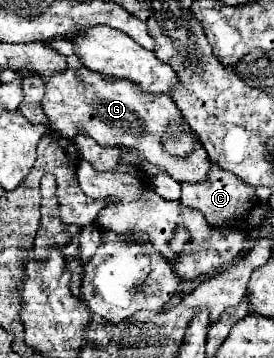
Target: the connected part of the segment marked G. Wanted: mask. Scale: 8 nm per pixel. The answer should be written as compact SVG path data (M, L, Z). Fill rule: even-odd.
M55 38L49 42L53 50L57 50L67 60L67 70L63 74L55 74L47 80L45 96L43 96L43 112L49 118L51 130L57 130L57 134L65 134L65 138L75 138L77 130L81 134L85 132L91 136L97 144L103 148L127 148L137 152L143 160L155 164L163 172L167 172L177 182L201 182L207 178L209 172L209 160L207 152L201 142L197 142L195 152L181 160L175 156L169 156L163 146L161 138L165 134L165 126L175 120L181 126L181 132L191 132L185 118L177 110L175 102L169 96L151 96L139 90L139 86L131 82L117 82L117 80L105 80L101 74L85 68L81 58L75 54L73 44L67 42L67 38Z

